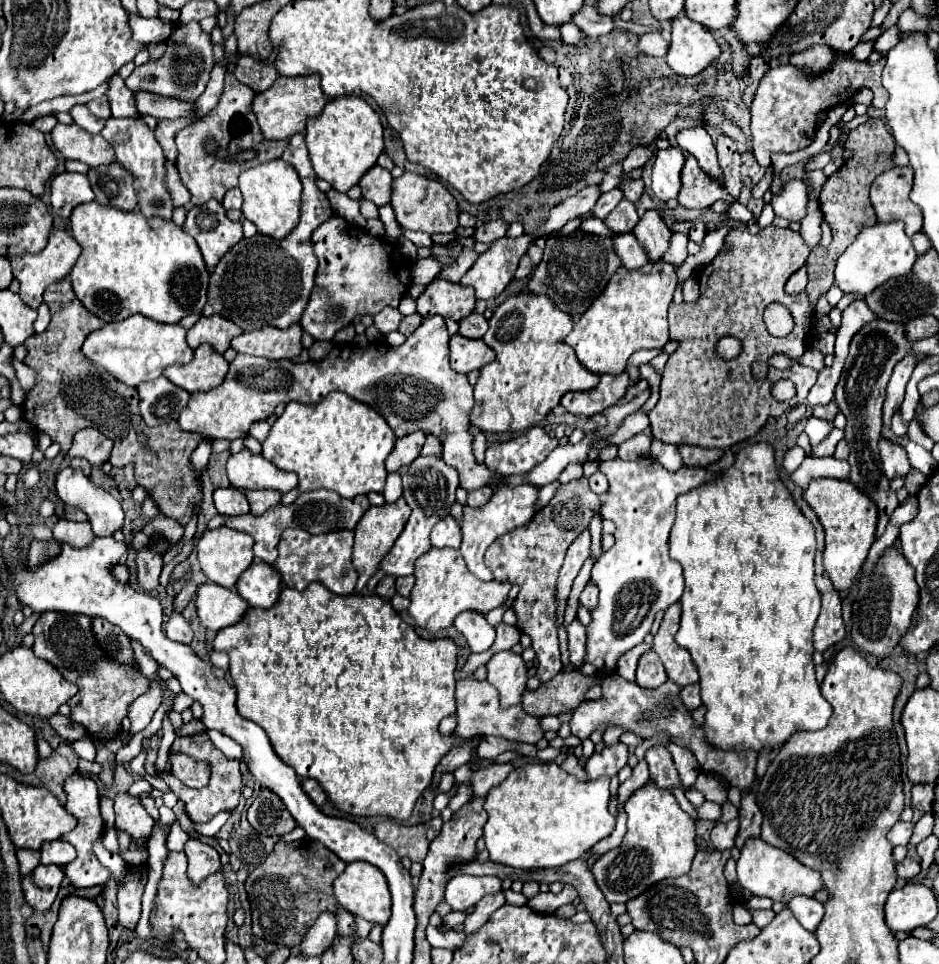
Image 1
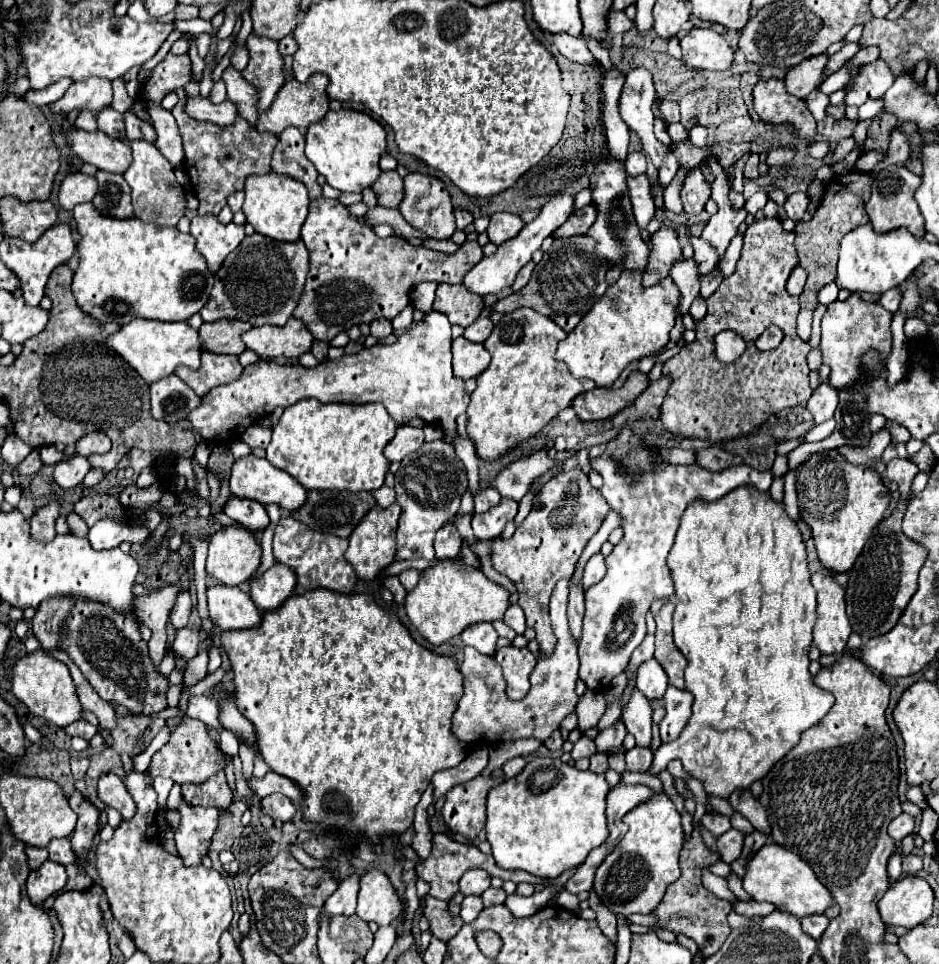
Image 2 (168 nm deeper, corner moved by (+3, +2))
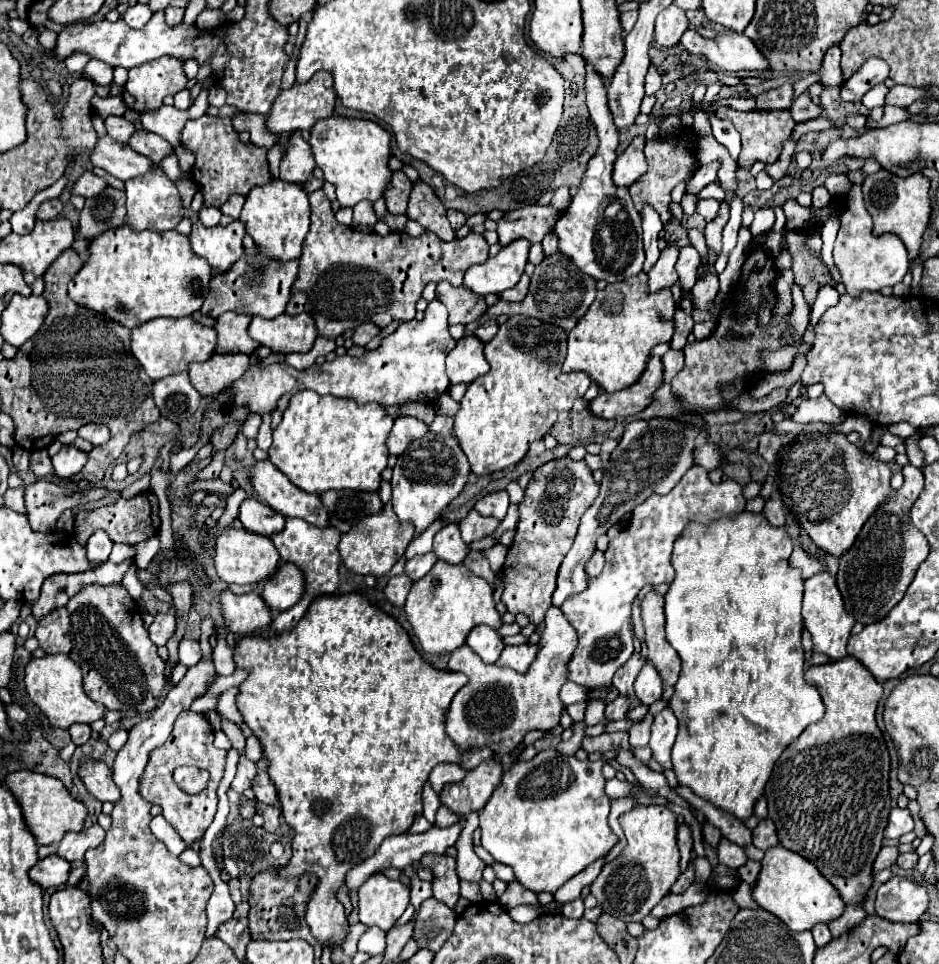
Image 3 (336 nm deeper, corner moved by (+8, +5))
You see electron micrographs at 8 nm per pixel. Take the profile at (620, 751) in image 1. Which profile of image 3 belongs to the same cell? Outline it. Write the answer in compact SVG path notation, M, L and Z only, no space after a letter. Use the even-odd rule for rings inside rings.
M618 694L612 702L606 704L606 718L608 720L622 720L630 708L630 698L626 694Z

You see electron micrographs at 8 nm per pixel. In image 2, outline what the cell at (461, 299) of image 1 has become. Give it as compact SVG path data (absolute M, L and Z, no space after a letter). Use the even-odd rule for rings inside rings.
M439 283L433 309L445 313L453 325L469 327L481 315L483 299L465 289L465 285Z

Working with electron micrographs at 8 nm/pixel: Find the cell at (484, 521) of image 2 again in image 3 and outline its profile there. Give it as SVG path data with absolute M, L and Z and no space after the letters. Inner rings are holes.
M472 510L462 522L460 522L460 532L464 542L474 542L480 540L484 536L490 536L496 532L496 528L500 526L500 522L496 522L496 518L484 518L480 514L476 514L476 510Z

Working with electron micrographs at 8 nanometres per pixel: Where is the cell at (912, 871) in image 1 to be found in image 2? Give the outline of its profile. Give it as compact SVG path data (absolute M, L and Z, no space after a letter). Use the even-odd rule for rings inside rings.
M909 853L909 855L903 857L903 873L907 873L907 875L915 875L915 873L919 873L921 869L923 869L923 861L921 861L919 855Z

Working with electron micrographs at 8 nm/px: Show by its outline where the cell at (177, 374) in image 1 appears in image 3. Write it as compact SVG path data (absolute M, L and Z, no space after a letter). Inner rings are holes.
M214 354L210 360L190 366L192 386L202 396L218 396L222 390L230 388L250 366L250 356L246 354Z

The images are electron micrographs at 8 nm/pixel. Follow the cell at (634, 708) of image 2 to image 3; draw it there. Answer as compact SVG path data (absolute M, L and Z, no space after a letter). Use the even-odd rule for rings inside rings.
M632 654L632 658L628 658L618 670L616 670L616 674L614 674L614 680L612 680L612 684L614 684L614 688L618 690L618 692L622 692L622 694L628 694L630 698L632 698L632 704L630 704L630 708L636 708L636 696L634 696L634 688L632 688L632 684L634 684L634 680L636 680L636 676L638 676L638 672L640 672L640 668L646 664L646 660L640 656L640 654Z

